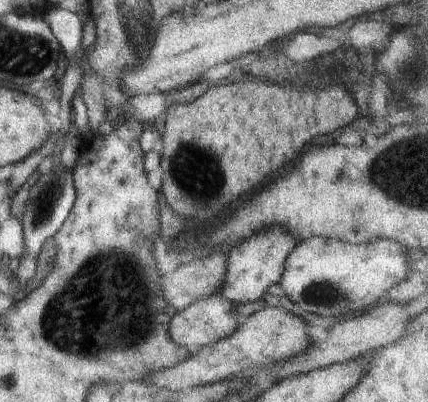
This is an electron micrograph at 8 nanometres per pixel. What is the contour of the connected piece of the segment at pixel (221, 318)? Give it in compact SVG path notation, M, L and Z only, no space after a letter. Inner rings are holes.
M218 294L193 302L188 308L176 312L168 328L171 339L193 354L229 337L237 326L236 304L232 304L227 298Z

